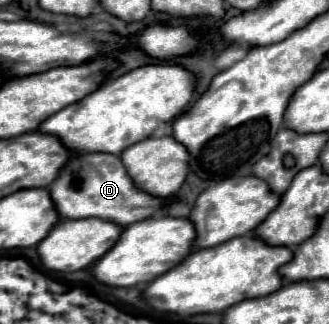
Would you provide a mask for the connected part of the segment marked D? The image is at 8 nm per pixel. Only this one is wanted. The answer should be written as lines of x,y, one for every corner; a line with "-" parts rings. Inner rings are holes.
76,154
62,168
60,176
50,184
50,196
62,218
104,218
120,226
130,226
134,222
146,220
156,214
166,200
152,196
134,186
122,160
114,154

